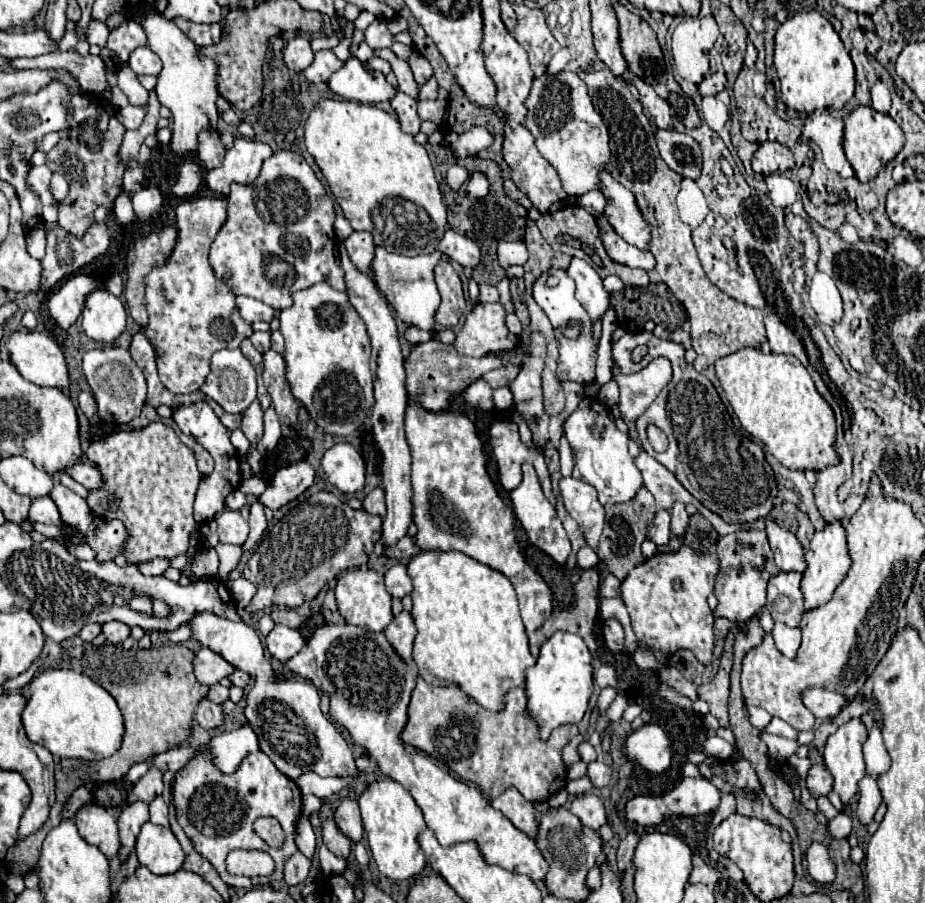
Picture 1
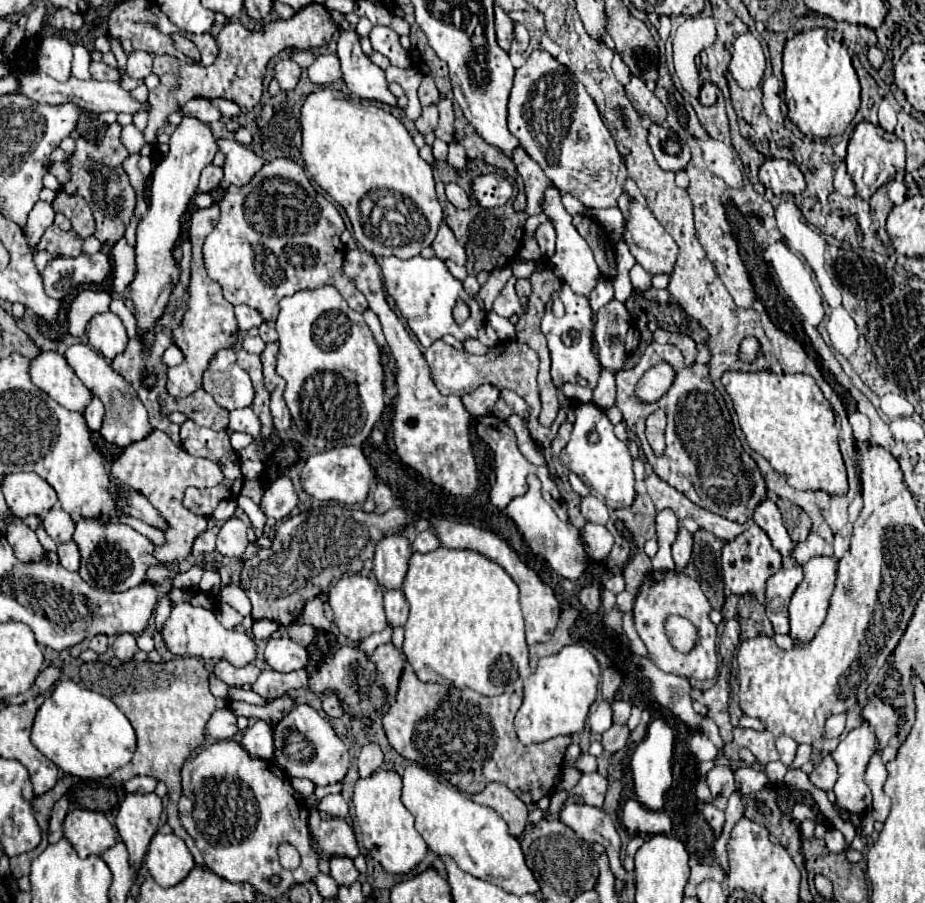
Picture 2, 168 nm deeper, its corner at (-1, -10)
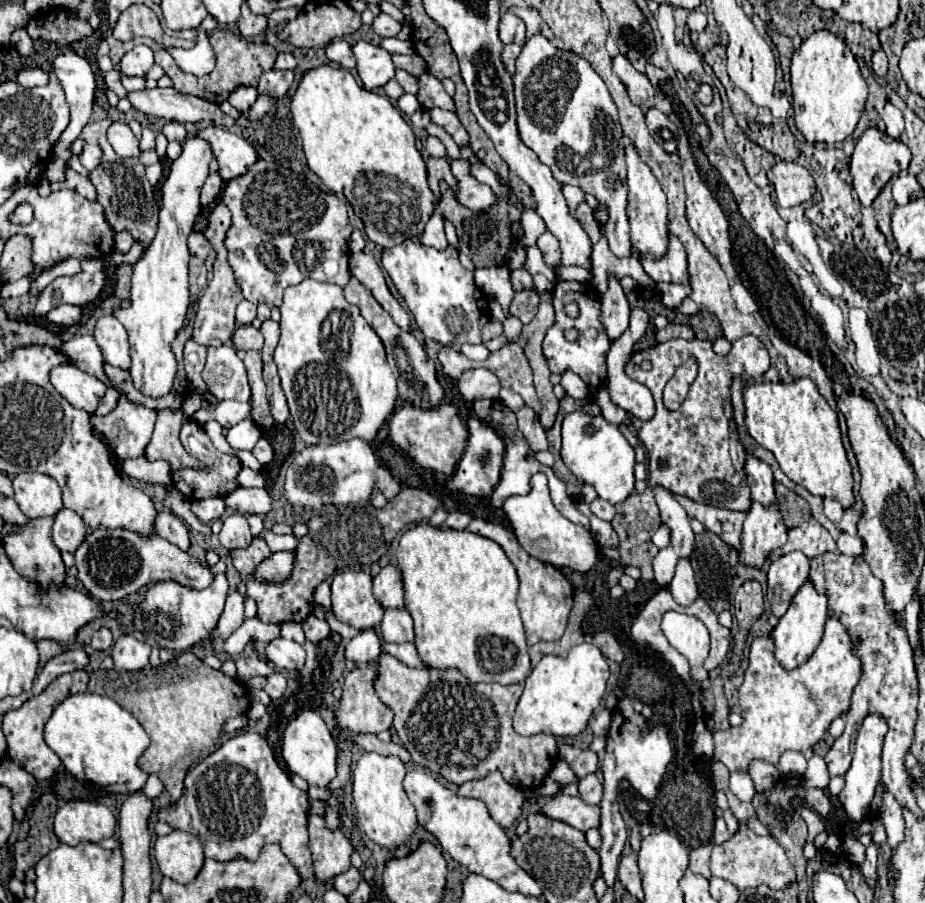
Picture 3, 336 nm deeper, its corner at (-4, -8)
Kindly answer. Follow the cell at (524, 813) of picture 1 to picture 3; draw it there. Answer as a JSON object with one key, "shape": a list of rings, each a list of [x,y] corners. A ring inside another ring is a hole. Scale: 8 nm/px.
{"shape":[[[493,772],[481,780],[465,782],[463,786],[459,786],[457,794],[483,800],[493,820],[503,828],[515,824],[515,820],[521,816],[525,802],[525,794],[519,788],[505,782],[505,778],[499,772]]]}

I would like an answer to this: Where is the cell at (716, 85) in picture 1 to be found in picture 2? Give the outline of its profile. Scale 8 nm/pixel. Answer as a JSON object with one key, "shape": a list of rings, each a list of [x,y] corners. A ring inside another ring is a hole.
{"shape":[[[706,82],[706,84],[700,88],[700,102],[702,102],[704,106],[712,106],[712,104],[716,102],[716,92],[718,92],[716,84]]]}

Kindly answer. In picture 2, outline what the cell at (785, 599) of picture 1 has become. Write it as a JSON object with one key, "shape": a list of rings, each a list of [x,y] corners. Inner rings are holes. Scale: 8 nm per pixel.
{"shape":[[[802,566],[780,568],[774,576],[768,578],[766,584],[766,614],[774,624],[774,632],[788,634],[788,602],[802,580]]]}

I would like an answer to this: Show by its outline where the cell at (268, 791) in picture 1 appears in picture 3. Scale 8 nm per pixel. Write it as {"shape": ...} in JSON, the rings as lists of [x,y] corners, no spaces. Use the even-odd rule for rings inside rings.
{"shape":[[[245,730],[235,738],[229,738],[221,744],[209,758],[191,768],[185,776],[185,790],[179,802],[173,806],[173,812],[161,812],[159,818],[173,828],[185,830],[197,836],[203,844],[205,858],[213,858],[219,862],[229,862],[235,858],[255,860],[265,844],[277,844],[285,856],[289,856],[291,864],[297,868],[301,880],[313,878],[313,860],[309,852],[309,832],[307,832],[307,812],[309,812],[309,796],[307,792],[293,786],[291,778],[279,768],[273,750],[269,748],[265,736]]]}

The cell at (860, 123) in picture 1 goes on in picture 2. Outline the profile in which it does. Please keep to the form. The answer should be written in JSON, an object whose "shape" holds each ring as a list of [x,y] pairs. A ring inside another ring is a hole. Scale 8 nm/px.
{"shape":[[[862,122],[856,126],[852,140],[848,144],[848,154],[846,154],[846,166],[848,174],[854,182],[856,196],[862,200],[870,200],[870,196],[886,184],[898,170],[904,170],[904,146],[902,140],[896,138],[894,134],[888,134],[880,126],[874,126],[870,122]]]}

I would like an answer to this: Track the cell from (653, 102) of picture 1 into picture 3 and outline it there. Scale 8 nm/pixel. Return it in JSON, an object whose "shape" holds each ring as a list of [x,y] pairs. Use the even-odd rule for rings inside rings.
{"shape":[[[623,54],[613,58],[613,72],[625,84],[627,94],[633,100],[633,104],[637,104],[643,110],[649,110],[655,106],[655,88],[651,86],[649,78],[645,74],[637,72]]]}

